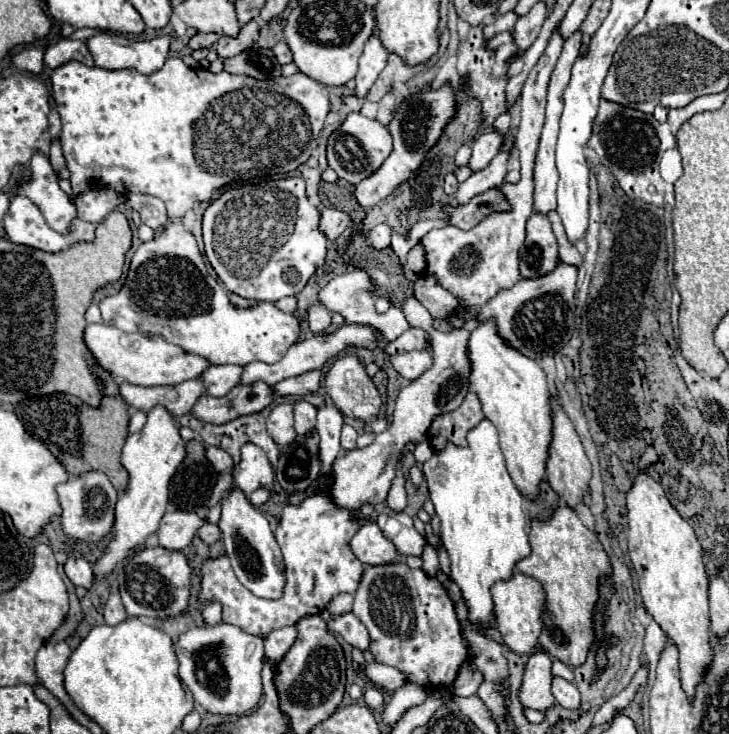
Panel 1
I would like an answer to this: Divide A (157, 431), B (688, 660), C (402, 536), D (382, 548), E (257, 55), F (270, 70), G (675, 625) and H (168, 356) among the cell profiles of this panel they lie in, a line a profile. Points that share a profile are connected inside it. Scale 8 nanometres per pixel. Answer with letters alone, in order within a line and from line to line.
A
B G
C
D
E F
H

